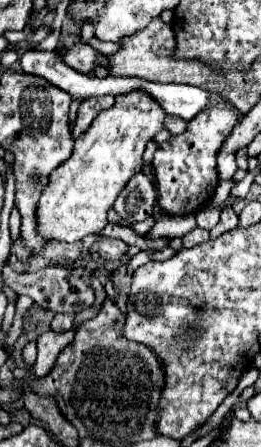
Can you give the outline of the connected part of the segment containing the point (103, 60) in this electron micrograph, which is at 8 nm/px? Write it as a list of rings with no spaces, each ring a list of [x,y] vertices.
[[[77,43],[75,47],[67,49],[65,55],[61,55],[61,59],[63,63],[67,63],[69,67],[73,67],[83,75],[91,75],[97,65],[109,69],[109,57],[105,55],[97,57],[97,51],[91,45],[83,45],[83,43]]]

